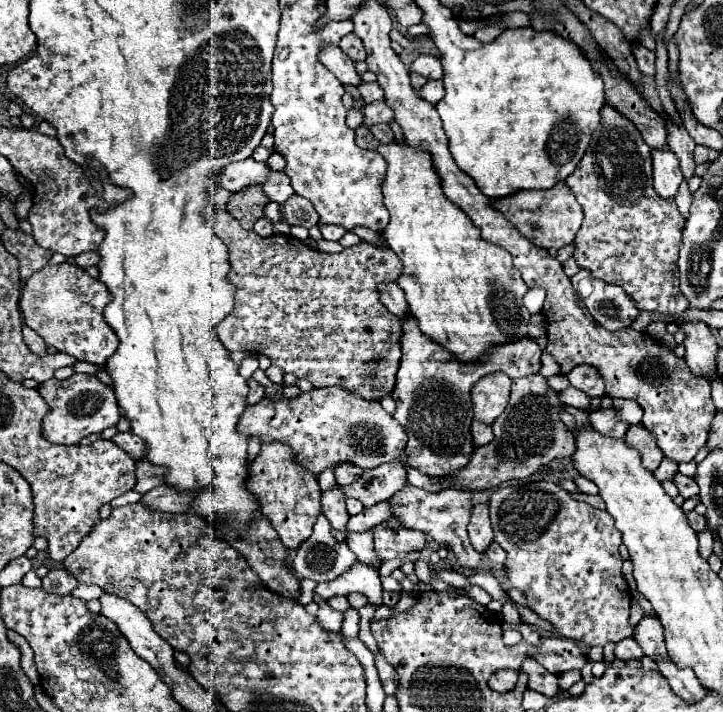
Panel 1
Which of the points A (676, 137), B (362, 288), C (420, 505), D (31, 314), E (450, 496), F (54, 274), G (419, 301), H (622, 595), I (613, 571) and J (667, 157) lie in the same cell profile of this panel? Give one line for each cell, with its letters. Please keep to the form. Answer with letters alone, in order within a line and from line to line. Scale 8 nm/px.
A
B
C E
D F
G
H I
J

